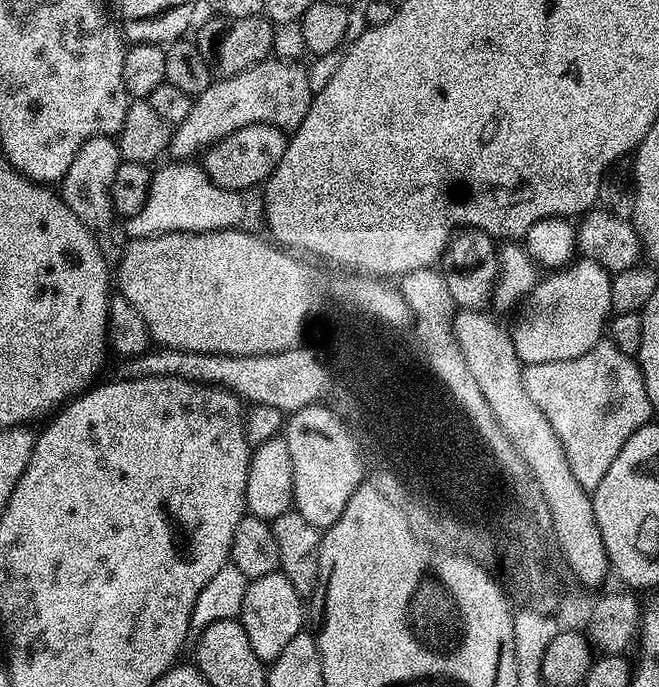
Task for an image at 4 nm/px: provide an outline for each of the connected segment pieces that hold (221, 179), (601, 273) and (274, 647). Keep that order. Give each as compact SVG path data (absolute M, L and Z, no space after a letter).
M251 124L242 126L226 139L218 141L203 153L202 167L208 176L220 187L226 190L243 193L244 188L263 185L264 181L282 162L282 154L286 150L289 137L285 129L275 128L272 124Z
M576 258L568 267L545 276L548 276L545 280L544 277L537 279L536 285L532 287L532 293L524 297L515 313L516 321L512 326L510 325L514 349L517 350L517 356L524 366L566 360L570 354L590 350L595 344L601 343L606 332L606 321L612 312L612 299L610 298L612 276L605 268L598 266L598 262Z
M279 570L249 583L238 619L246 630L246 638L250 638L250 646L254 646L254 654L258 654L260 660L276 660L290 638L301 632L305 627L304 608L306 612L305 601L298 590L294 590L290 578L286 578Z

